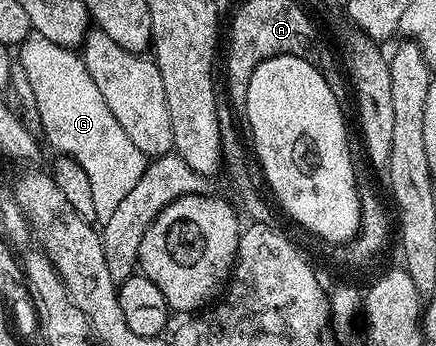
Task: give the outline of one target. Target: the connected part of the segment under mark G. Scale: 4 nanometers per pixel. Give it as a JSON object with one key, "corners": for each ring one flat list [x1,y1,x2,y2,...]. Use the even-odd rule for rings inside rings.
{"corners":[[31,33,19,44,19,51,21,71,29,82,33,103,37,106,37,119,45,130,44,142,49,142,57,155,71,157,83,168,83,173,87,173,97,223,104,225,111,221,123,197,131,193,135,181,143,177,147,157,131,142,131,137,123,133,123,125,119,125,111,109,107,109,103,93,99,93,95,81,91,81,91,73,87,73,87,65,76,50,55,45,55,41]]}

